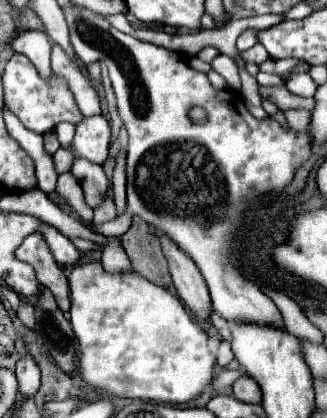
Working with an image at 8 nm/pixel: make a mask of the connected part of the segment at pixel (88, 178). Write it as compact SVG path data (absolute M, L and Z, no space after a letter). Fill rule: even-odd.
M76 158L72 164L72 174L78 178L78 182L84 190L86 202L92 208L98 206L102 202L102 198L106 196L106 190L108 190L108 178L106 178L102 166L92 164L84 158Z

